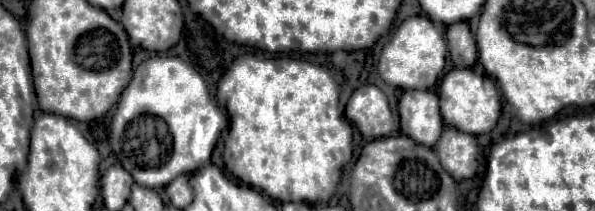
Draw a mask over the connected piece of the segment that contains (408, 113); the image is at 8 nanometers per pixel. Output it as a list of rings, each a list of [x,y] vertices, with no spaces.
[[[405,91],[399,99],[399,117],[401,133],[419,145],[433,147],[439,141],[443,119],[435,91]]]

